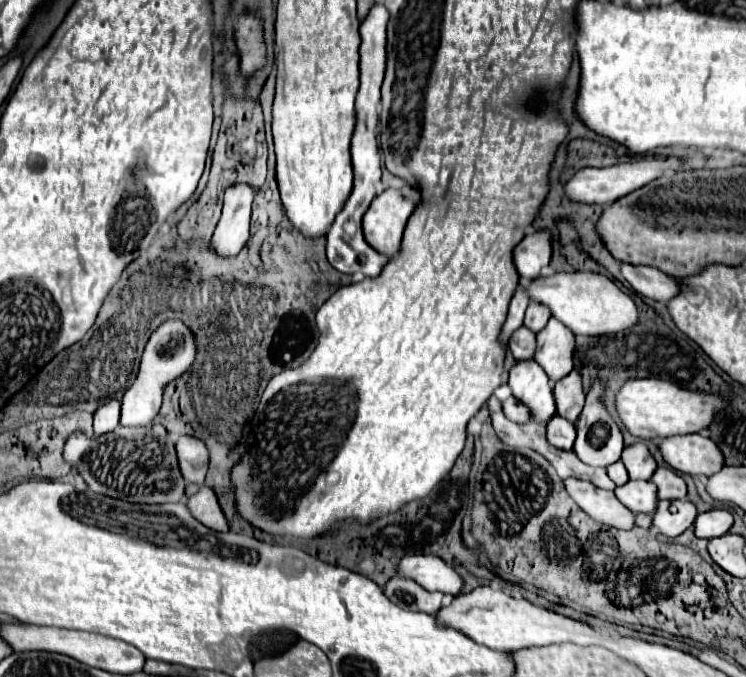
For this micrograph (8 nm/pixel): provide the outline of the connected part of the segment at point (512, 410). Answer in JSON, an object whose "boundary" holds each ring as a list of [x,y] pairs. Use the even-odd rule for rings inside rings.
{"boundary":[[[509,397],[503,401],[503,413],[513,423],[527,423],[531,421],[531,415],[527,415],[527,407],[521,407],[521,403],[515,401],[515,397]]]}

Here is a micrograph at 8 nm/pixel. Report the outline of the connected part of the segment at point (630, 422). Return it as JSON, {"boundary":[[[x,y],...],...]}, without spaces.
{"boundary":[[[629,379],[615,395],[615,411],[627,431],[641,439],[665,439],[667,435],[697,433],[707,427],[707,419],[715,415],[715,399],[711,395],[695,395],[683,391],[663,379]]]}

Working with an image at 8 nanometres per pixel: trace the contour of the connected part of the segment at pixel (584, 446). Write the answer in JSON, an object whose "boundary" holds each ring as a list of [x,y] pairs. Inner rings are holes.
{"boundary":[[[595,383],[595,387],[591,389],[591,395],[587,395],[587,403],[585,403],[585,407],[583,407],[579,419],[575,421],[577,439],[575,439],[573,451],[577,453],[577,457],[579,457],[585,465],[607,469],[609,465],[613,465],[615,461],[621,459],[623,435],[621,435],[621,429],[617,427],[617,421],[613,419],[613,415],[599,403],[601,391],[603,391],[603,387],[599,387],[599,383]]]}

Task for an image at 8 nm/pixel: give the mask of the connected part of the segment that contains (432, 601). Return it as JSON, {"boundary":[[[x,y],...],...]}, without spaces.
{"boundary":[[[397,575],[385,585],[385,595],[401,609],[423,611],[423,613],[437,613],[447,601],[447,597],[443,593],[425,591],[423,587],[415,585],[413,581],[397,577]]]}

